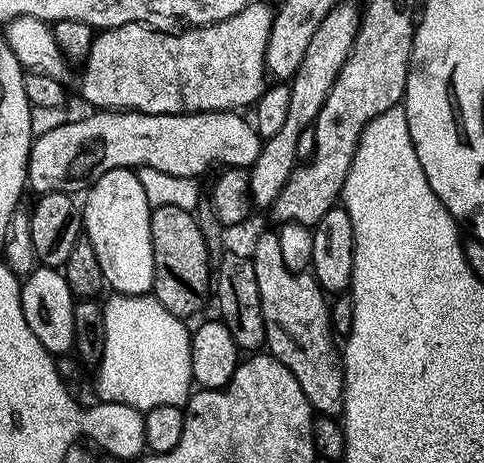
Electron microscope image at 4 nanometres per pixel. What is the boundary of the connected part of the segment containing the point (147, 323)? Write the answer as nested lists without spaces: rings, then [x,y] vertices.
[[[152,294],[146,295],[110,295],[109,301],[104,301],[105,309],[105,349],[99,364],[96,365],[97,371],[97,392],[102,401],[111,404],[126,404],[137,409],[144,414],[149,412],[155,406],[175,406],[176,404],[184,405],[191,395],[191,385],[193,384],[193,371],[191,370],[191,346],[189,345],[190,329],[185,329],[186,321],[180,316],[171,314],[158,302]]]

